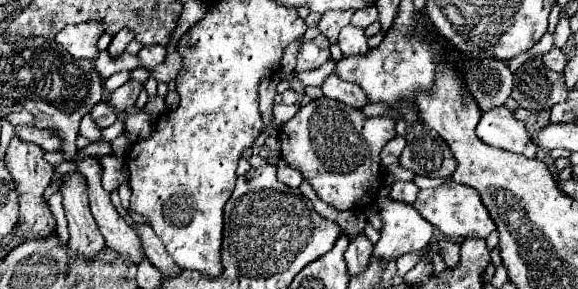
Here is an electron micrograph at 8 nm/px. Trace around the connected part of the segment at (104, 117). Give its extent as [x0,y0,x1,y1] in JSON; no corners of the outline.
[91,100,118,129]

